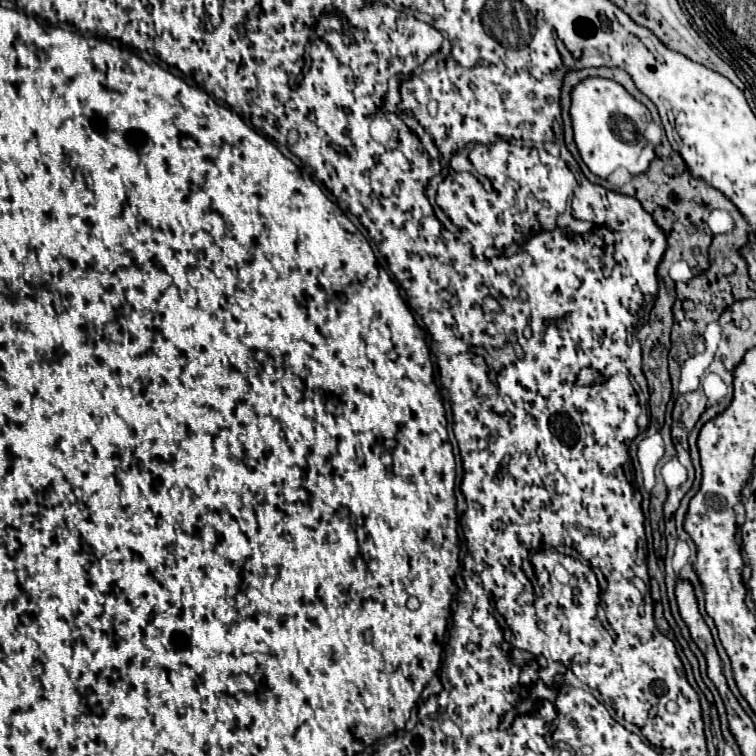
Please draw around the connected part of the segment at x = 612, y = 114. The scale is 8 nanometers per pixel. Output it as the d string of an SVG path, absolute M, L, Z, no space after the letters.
M602 77L584 79L572 91L570 115L574 141L580 149L584 163L594 175L608 179L608 175L618 167L624 167L630 175L642 175L644 171L648 171L652 159L656 157L654 147L644 137L652 115L624 87L620 87L620 83Z

